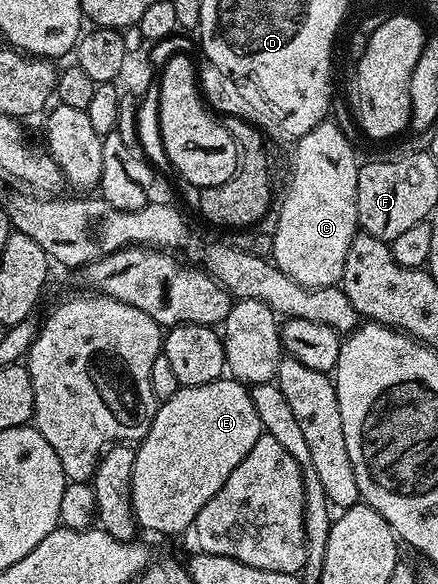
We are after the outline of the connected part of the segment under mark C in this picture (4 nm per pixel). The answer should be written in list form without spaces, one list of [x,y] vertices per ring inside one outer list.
[[[333,119],[320,121],[307,135],[298,137],[295,148],[293,178],[277,213],[277,226],[271,229],[271,261],[291,280],[308,289],[336,286],[343,275],[347,247],[351,247],[351,239],[359,232],[357,153]]]

